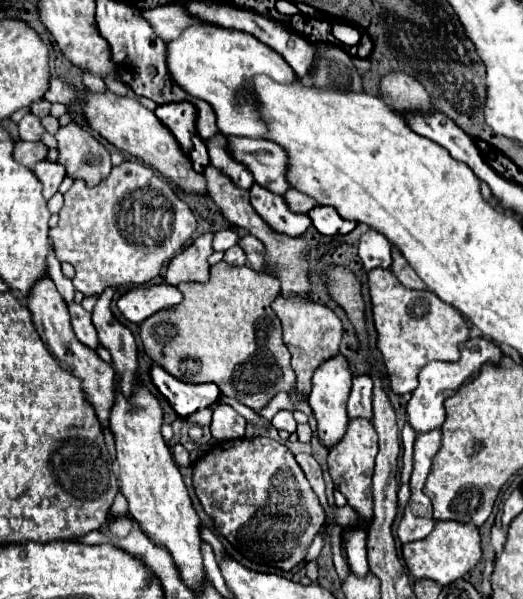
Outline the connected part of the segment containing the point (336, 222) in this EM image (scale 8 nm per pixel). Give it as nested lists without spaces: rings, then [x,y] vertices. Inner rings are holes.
[[[317,206],[307,214],[313,222],[313,226],[325,234],[325,236],[335,236],[335,234],[349,234],[357,222],[353,224],[353,220],[343,220],[339,216],[339,212],[331,206]]]

